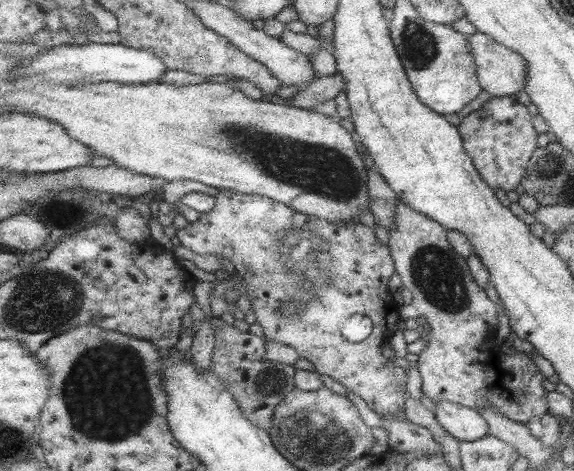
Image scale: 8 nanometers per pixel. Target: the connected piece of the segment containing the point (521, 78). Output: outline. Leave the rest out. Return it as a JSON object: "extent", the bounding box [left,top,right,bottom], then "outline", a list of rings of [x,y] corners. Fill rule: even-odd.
{"extent":[470,31,529,97],"outline":[[[480,31],[471,36],[470,43],[486,91],[493,96],[508,97],[527,89],[529,63],[518,51]]]}

